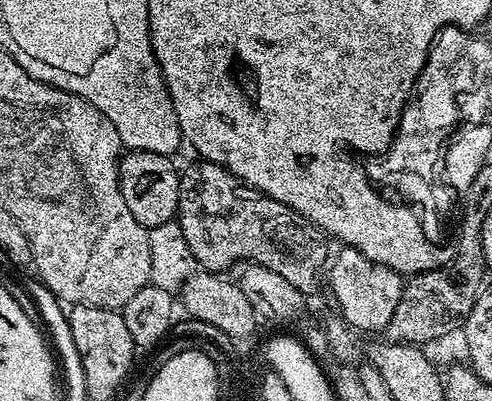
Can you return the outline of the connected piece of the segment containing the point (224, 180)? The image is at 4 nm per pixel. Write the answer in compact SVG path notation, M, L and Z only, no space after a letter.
M198 164L189 166L187 170L184 168L179 174L179 212L177 214L181 232L185 235L185 243L189 243L189 251L193 251L196 262L204 270L218 274L227 271L223 269L229 268L230 265L238 266L240 263L269 267L269 271L280 271L281 267L287 267L287 257L283 257L283 253L275 253L275 249L271 249L271 245L263 241L263 233L259 233L255 221L250 221L247 213L243 213L243 205L235 201L235 193L231 193L231 174L220 165Z

